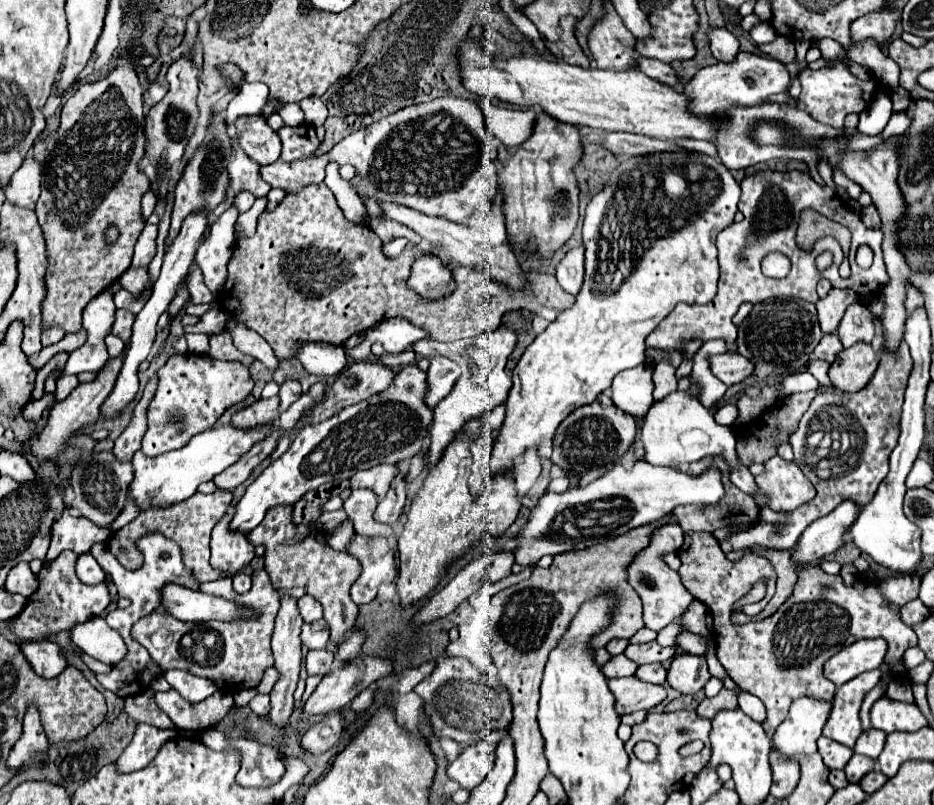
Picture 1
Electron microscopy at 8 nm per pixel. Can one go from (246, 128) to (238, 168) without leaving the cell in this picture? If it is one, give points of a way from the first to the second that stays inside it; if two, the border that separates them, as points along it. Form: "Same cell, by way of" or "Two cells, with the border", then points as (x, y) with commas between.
Two cells, with the border (234, 134), (238, 136), (238, 144), (243, 149), (244, 154), (247, 154), (260, 166)

